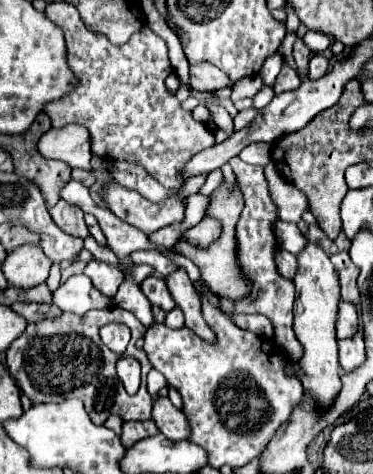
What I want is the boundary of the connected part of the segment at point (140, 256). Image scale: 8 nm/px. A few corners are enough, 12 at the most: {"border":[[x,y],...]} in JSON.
{"border":[[153,249],[133,252],[136,264],[147,264],[167,277],[178,268]]}

